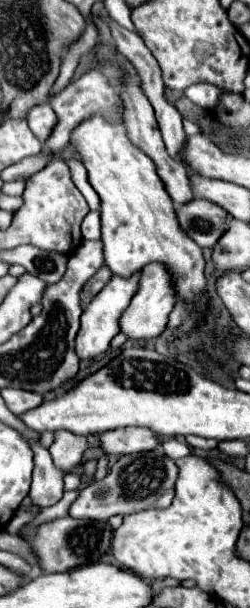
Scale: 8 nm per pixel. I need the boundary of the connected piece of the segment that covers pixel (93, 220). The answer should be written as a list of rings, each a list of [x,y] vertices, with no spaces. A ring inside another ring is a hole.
[[[92,210],[82,222],[82,236],[86,240],[100,240],[100,212]]]

